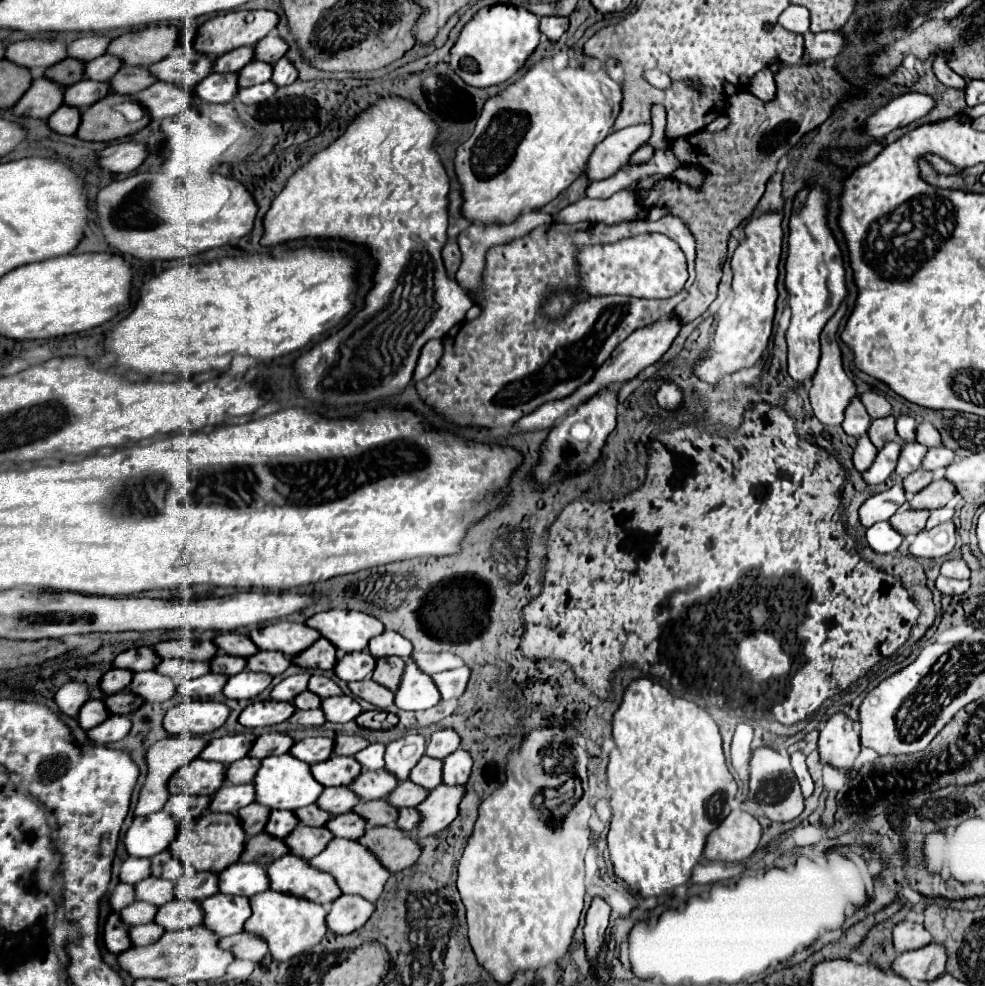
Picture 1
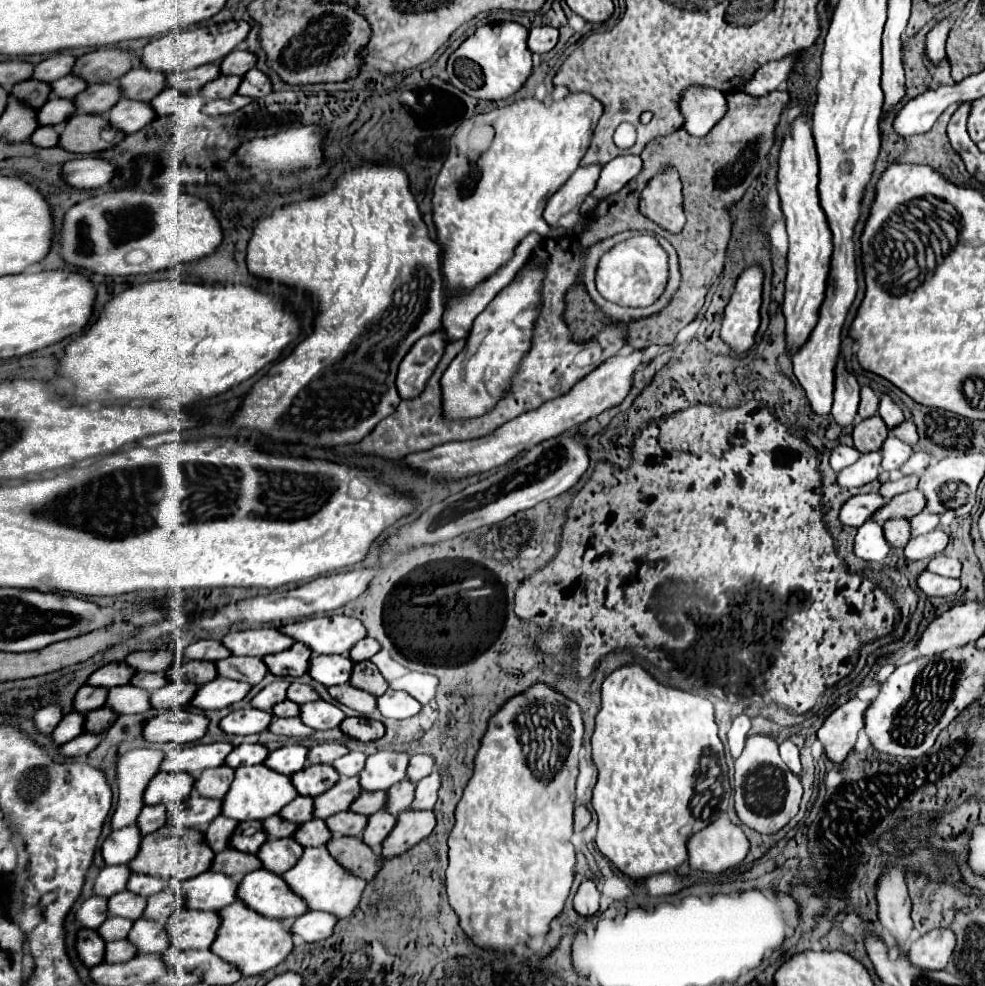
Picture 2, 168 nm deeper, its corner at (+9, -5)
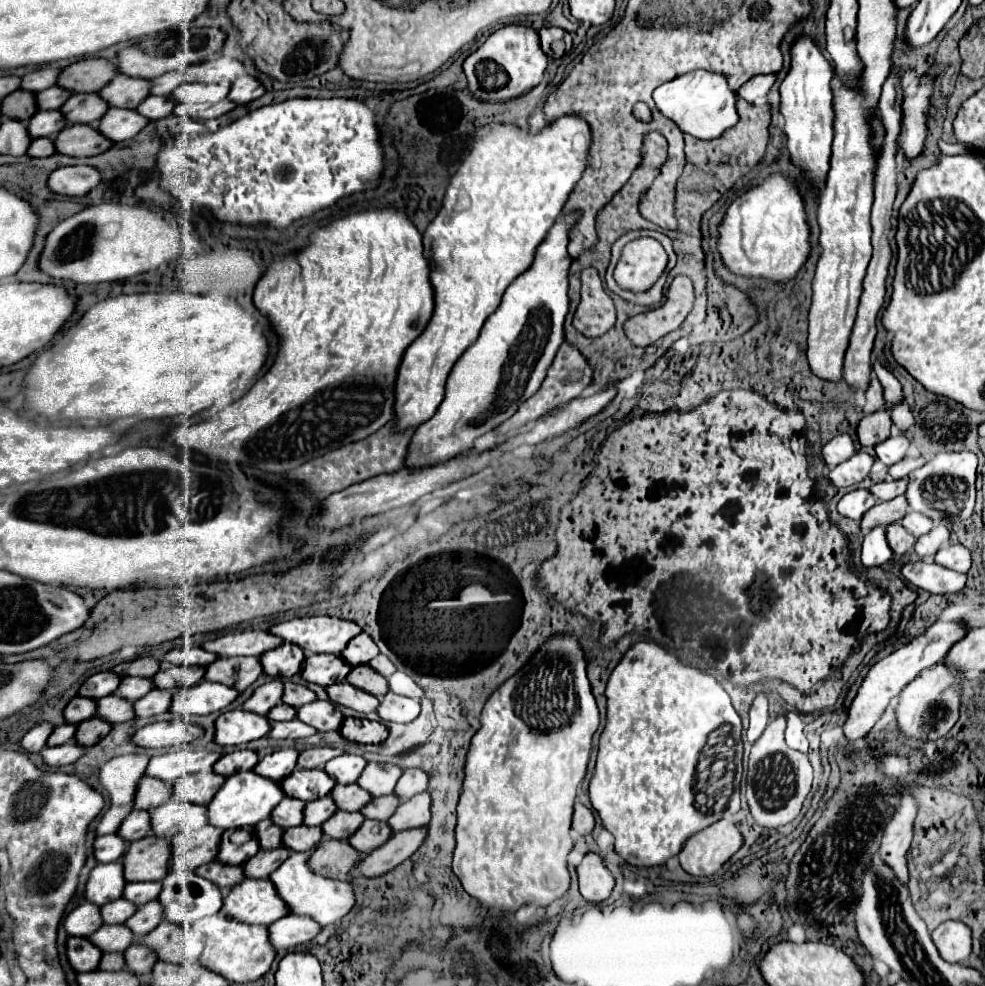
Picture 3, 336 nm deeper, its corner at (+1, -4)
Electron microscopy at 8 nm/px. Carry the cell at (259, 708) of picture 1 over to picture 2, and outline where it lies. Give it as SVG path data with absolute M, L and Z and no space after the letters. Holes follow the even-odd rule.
M245 707L239 711L231 711L227 717L223 717L219 727L231 735L251 735L265 731L269 723L271 723L271 715L267 711Z

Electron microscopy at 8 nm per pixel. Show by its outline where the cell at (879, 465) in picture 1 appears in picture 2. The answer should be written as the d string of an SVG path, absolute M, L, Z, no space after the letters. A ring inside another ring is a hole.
M865 453L855 465L837 473L837 483L841 487L861 487L879 477L881 471L881 453Z

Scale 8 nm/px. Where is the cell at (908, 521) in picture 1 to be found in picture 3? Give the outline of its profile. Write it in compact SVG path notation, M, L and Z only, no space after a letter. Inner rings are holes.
M899 522L887 526L887 528L885 528L885 536L887 536L887 544L889 544L889 548L893 550L893 554L903 556L903 554L907 554L909 550L913 550L915 538L913 538Z

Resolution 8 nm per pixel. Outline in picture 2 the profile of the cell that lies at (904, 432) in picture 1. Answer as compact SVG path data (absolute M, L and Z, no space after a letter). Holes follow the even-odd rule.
M883 395L881 397L881 405L879 405L879 415L881 415L881 419L885 421L885 425L887 425L887 429L889 431L893 431L897 425L901 425L903 423L903 413L901 413L901 409L891 401L891 397L887 397L887 395Z

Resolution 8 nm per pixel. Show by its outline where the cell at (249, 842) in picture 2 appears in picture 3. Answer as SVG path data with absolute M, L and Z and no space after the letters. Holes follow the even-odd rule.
M223 832L221 836L221 844L219 844L219 852L215 856L217 862L221 864L235 864L241 866L243 862L247 862L255 852L259 852L259 844L255 844L255 838L251 838L245 844L233 844L229 840L231 832Z

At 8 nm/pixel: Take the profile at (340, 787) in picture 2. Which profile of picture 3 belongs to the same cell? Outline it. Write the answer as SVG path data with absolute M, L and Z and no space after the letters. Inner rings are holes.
M331 796L311 800L303 808L303 826L319 826L319 824L323 824L323 820L331 818L331 814L335 810L337 808L335 808L335 802L331 800Z

